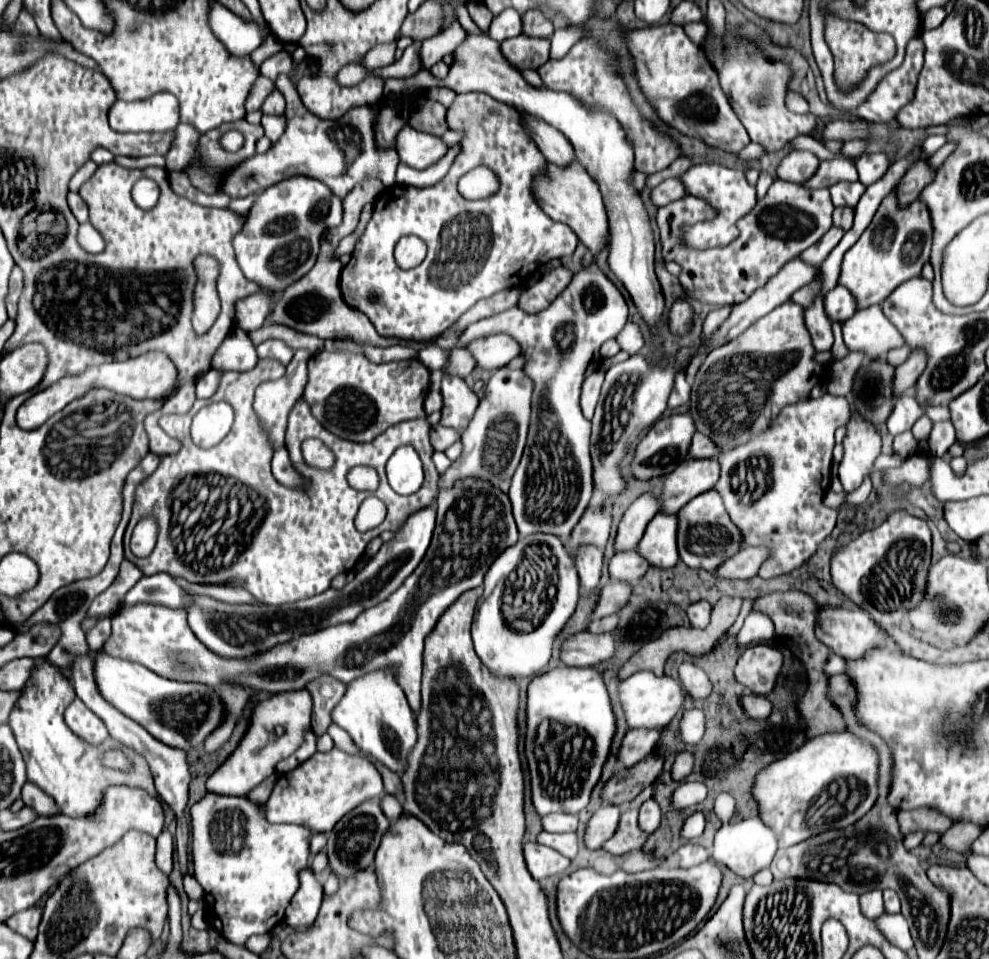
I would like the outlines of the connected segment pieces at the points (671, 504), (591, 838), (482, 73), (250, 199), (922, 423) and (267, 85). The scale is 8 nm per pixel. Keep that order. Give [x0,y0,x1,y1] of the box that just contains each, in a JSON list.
[[661,460,719,512],[585,802,621,850],[384,34,665,368],[229,194,257,214],[913,414,933,442],[247,76,275,112]]

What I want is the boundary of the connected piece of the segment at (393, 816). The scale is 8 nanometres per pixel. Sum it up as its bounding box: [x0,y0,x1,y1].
[381,796,403,822]

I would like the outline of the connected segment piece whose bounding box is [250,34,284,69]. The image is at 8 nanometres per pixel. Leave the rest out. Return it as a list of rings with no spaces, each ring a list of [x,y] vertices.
[[[270,34],[265,42],[256,48],[251,53],[251,59],[253,60],[255,67],[260,68],[261,63],[265,58],[281,51],[284,49],[284,44],[280,40],[277,40],[273,34]]]

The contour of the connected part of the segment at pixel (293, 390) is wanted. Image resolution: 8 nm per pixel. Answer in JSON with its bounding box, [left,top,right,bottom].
[255,350,309,448]

